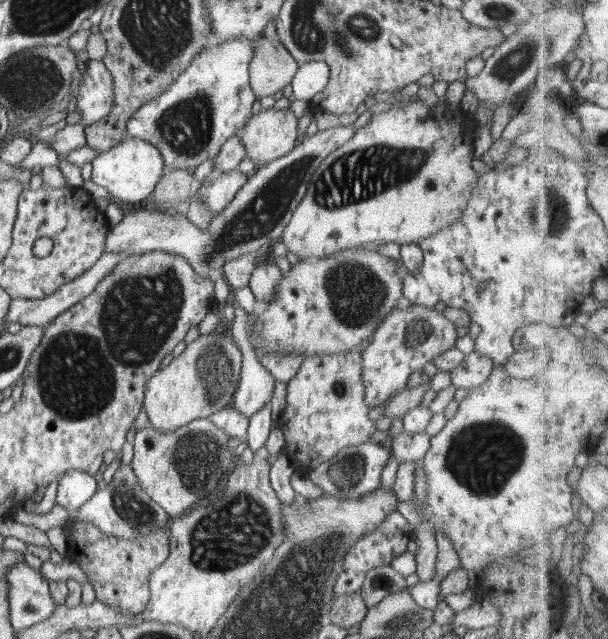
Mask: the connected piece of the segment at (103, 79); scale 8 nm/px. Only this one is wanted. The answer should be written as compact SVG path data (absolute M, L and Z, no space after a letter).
M90 60L87 63L86 70L82 76L79 85L79 94L77 97L76 109L81 113L81 123L85 125L93 124L98 120L105 118L114 105L113 79L111 73L107 70L102 60Z

